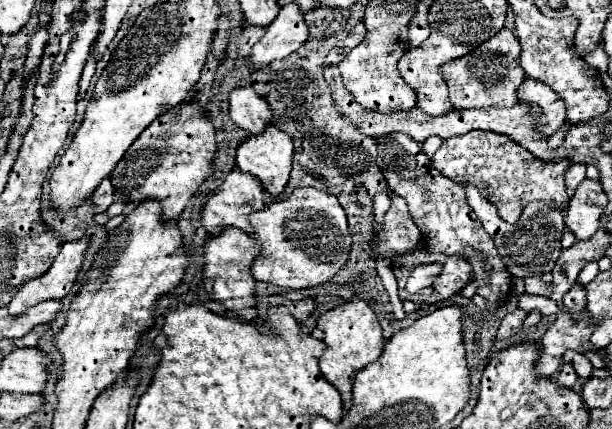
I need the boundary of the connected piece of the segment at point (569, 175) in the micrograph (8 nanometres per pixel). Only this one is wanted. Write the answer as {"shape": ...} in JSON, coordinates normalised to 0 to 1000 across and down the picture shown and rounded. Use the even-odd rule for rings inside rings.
{"shape":[[[935,380],[931,394],[925,399],[925,445],[928,455],[935,455],[941,445],[941,436],[958,417],[958,385],[951,380]]]}

